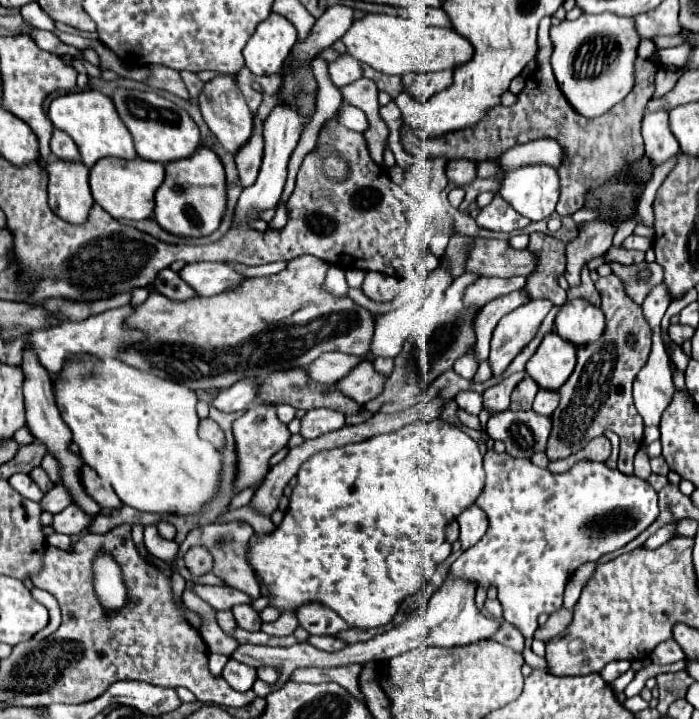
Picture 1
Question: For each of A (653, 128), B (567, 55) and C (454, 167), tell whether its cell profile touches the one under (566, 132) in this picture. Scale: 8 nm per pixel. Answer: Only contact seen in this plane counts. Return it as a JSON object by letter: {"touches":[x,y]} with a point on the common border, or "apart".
{"A":{"touches":[641,134]},"B":{"touches":[564,94]},"C":{"touches":[462,157]}}

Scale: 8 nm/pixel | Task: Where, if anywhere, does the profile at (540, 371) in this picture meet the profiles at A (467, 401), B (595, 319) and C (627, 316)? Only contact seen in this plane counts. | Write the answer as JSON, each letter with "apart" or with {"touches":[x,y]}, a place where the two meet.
{"A":"apart","B":{"touches":[565,339]},"C":{"touches":[572,370]}}

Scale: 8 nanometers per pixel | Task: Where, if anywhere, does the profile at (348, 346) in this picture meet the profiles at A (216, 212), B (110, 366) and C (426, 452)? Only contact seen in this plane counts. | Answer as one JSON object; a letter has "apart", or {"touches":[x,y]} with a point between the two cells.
{"A":"apart","B":{"touches":[156,375]},"C":"apart"}

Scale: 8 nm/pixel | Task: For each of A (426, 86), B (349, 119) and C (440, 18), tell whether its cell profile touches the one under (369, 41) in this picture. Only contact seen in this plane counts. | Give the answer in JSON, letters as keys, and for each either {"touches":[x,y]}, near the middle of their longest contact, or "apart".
{"A":{"touches":[428,72]},"B":"apart","C":{"touches":[436,25]}}

